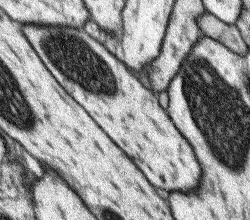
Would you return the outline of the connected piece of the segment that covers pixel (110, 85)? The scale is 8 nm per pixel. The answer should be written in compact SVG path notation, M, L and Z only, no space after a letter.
M34 24L26 26L26 38L30 38L29 41L34 42L34 50L42 54L41 61L46 62L50 70L54 70L54 78L58 78L57 82L62 82L62 86L70 90L69 95L72 98L78 98L78 102L82 102L82 106L86 106L86 110L94 114L94 122L98 122L98 126L102 126L102 130L106 130L106 134L110 134L110 138L114 138L114 142L118 142L118 146L122 146L122 150L126 150L126 154L130 154L130 158L134 158L134 162L142 166L142 174L146 174L146 178L150 178L154 186L168 192L178 190L181 193L197 188L200 182L200 166L192 154L192 148L176 132L166 112L158 106L156 96L150 90L146 90L126 70L126 64L122 64L122 61L100 41L92 39L82 28L64 28L58 25L34 26Z

